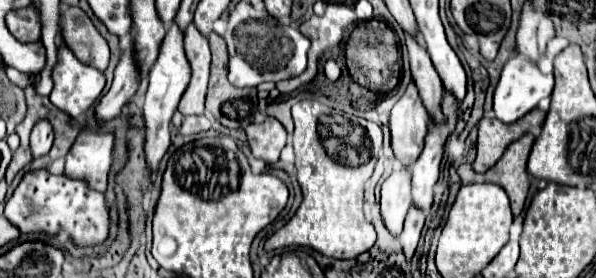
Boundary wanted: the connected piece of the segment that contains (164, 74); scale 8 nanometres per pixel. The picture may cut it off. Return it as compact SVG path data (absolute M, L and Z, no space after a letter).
M172 24L164 42L162 42L160 56L150 70L150 86L146 90L146 98L144 98L144 106L142 106L144 126L146 126L144 158L148 164L152 182L156 178L158 168L160 168L160 160L170 146L170 118L176 112L176 106L178 106L180 96L184 94L188 82L190 82L190 64L186 62L186 54L184 54L184 34L178 30L176 24Z

